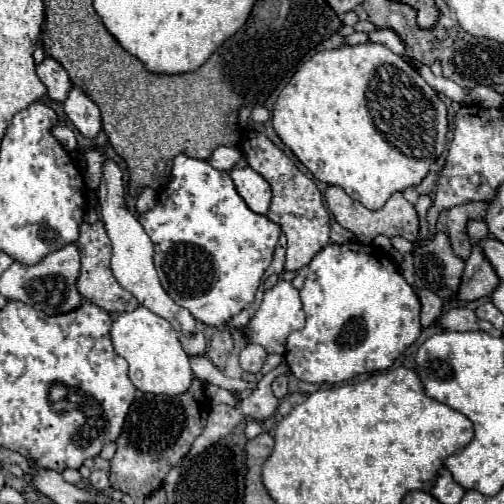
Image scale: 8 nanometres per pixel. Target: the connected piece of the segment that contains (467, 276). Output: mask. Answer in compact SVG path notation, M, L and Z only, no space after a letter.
M474 244L472 254L466 260L462 282L460 282L460 288L458 288L458 294L454 296L454 300L458 300L458 302L480 300L480 298L492 294L492 290L498 286L498 282L500 282L500 278L496 276L494 268L484 258L482 250Z

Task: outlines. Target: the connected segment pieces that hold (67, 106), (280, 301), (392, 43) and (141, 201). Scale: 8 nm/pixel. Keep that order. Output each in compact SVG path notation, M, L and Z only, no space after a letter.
M72 88L72 92L64 102L64 112L86 138L94 140L102 130L98 106L80 88Z
M280 280L272 290L264 292L264 300L262 300L258 312L250 318L244 334L246 334L248 344L258 344L268 354L284 354L286 336L294 330L300 330L302 326L304 326L304 312L302 312L302 302L300 302L298 290L290 282Z
M374 30L368 34L372 42L380 42L384 44L386 48L390 48L394 54L398 56L406 56L406 46L402 44L402 40L396 36L396 32L392 30Z
M144 188L136 200L136 212L142 214L142 212L150 210L154 204L156 204L156 192L152 188Z

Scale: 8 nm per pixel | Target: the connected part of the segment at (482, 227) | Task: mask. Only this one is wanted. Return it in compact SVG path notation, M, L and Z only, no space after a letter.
M468 220L468 236L472 238L472 242L478 242L480 238L488 236L488 228L482 220Z

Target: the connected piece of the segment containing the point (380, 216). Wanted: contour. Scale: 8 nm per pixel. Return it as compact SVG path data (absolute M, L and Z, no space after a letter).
M328 186L326 192L324 192L324 198L326 198L326 204L328 204L328 210L334 214L336 222L350 230L354 236L362 236L362 242L372 242L378 234L386 234L386 236L404 236L408 238L410 242L416 242L416 236L418 236L418 216L414 212L414 206L400 194L392 194L386 202L386 206L382 206L380 210L368 210L364 208L362 204L358 204L356 200L352 200L342 188L338 186Z

